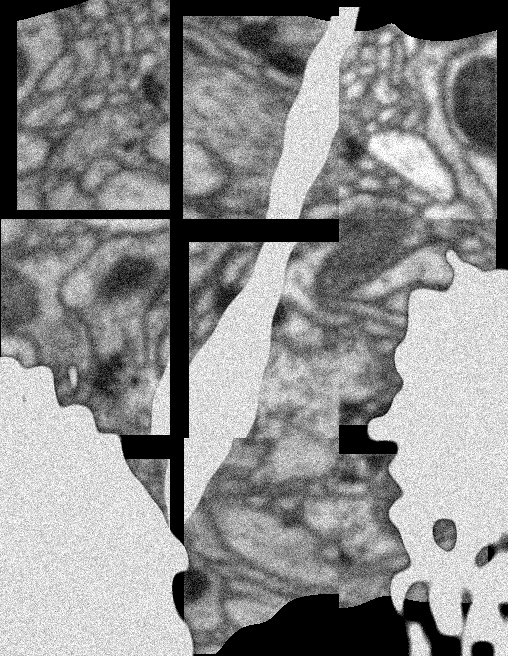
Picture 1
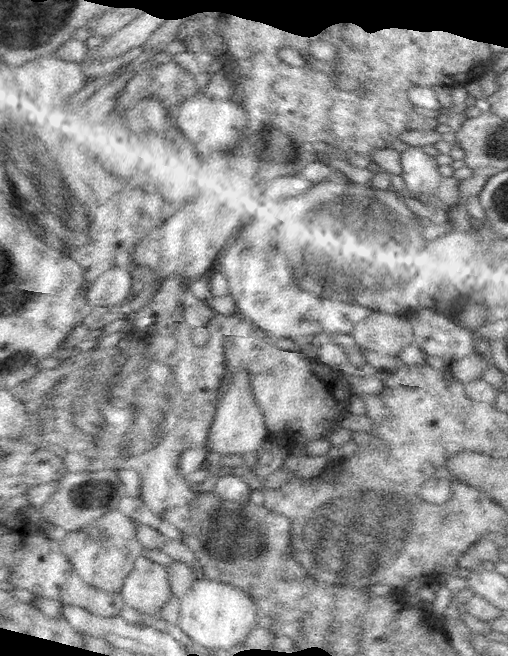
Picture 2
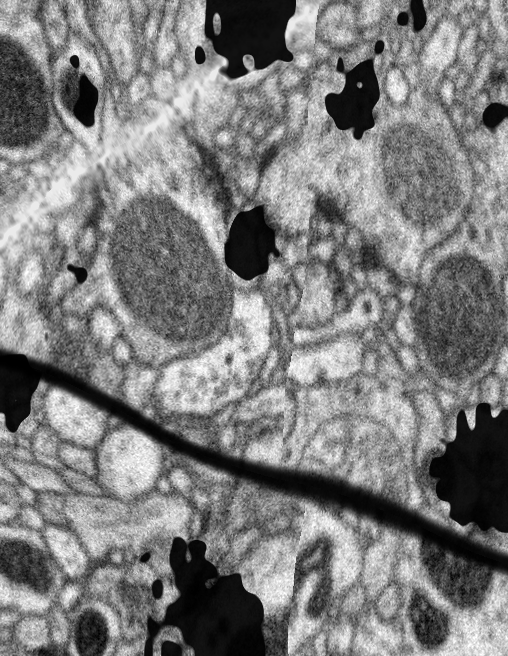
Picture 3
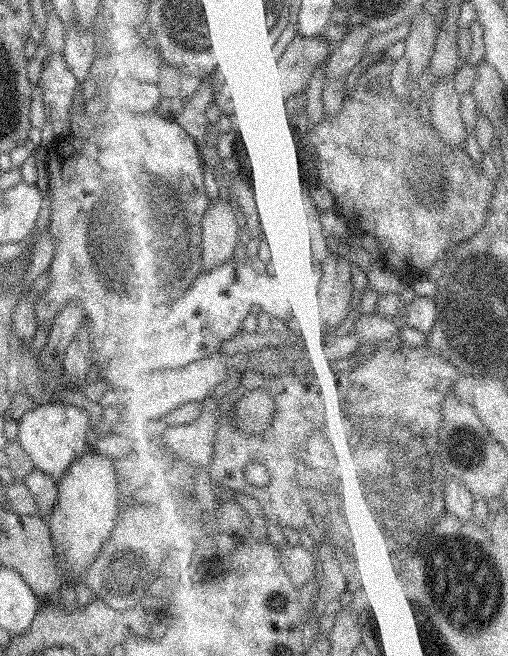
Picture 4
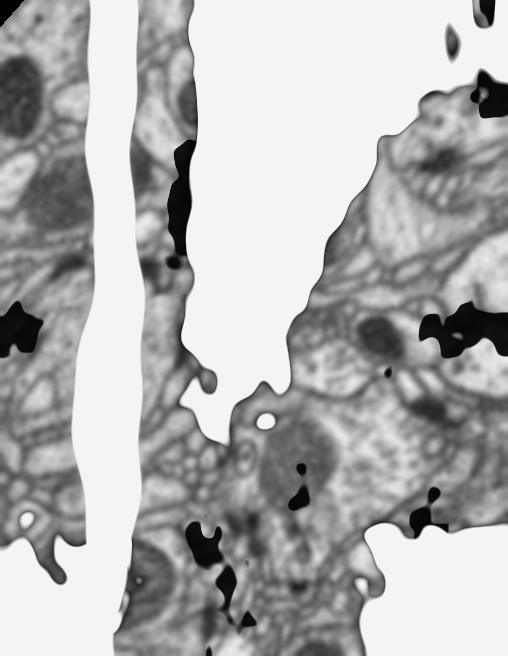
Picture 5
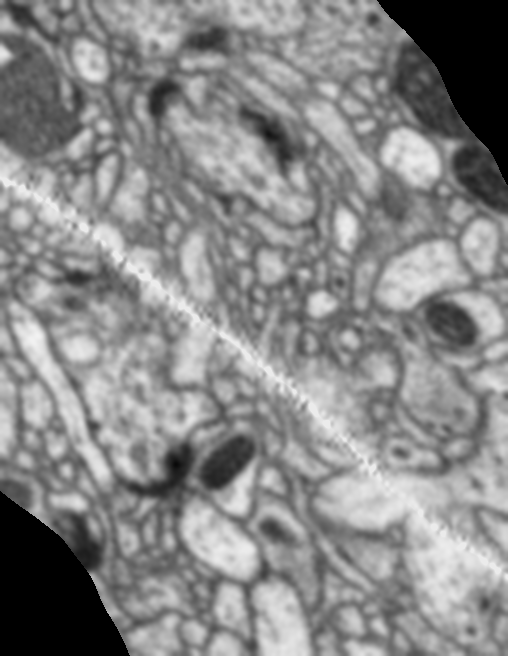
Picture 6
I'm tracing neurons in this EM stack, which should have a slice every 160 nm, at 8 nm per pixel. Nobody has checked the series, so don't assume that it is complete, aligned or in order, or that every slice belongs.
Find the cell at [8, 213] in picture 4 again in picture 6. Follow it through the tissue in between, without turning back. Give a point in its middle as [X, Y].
[37, 410]

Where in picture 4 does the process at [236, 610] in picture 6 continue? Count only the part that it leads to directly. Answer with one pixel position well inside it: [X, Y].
[42, 489]

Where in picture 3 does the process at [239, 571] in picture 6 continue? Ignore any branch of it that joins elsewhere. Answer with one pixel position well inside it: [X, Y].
[74, 408]

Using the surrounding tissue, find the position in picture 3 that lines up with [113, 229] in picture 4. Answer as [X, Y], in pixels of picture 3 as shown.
[136, 248]

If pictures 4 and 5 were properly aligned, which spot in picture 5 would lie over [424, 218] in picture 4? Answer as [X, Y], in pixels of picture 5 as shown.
[33, 304]

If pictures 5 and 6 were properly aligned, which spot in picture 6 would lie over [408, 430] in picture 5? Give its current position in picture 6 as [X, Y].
[156, 434]

